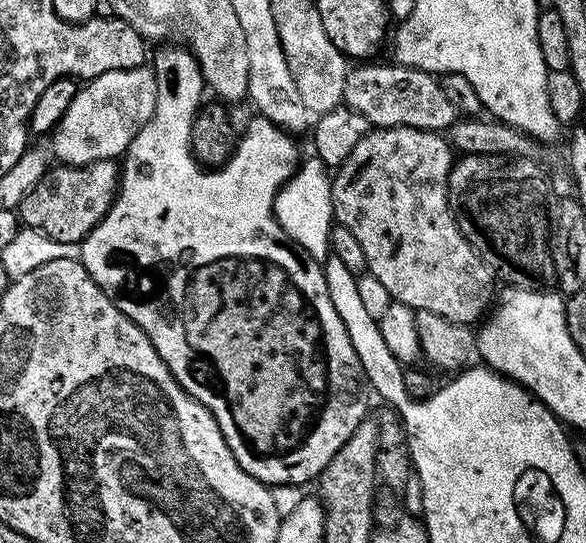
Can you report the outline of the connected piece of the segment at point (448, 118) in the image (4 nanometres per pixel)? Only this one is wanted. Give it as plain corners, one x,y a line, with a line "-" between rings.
356,64
351,67
344,85
343,105
354,112
362,112
369,124
376,128
405,126
419,130
447,131
458,120
454,104
442,93
439,81
425,70
415,70
412,66
391,64
392,66
372,66
376,64

